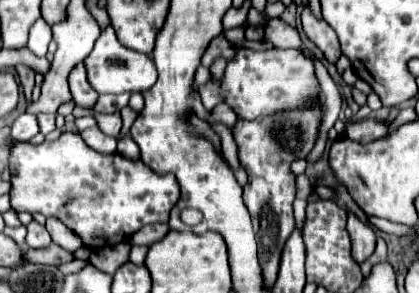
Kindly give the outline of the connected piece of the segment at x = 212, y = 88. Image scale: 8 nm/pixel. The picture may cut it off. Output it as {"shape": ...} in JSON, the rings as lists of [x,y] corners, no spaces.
{"shape":[[[208,82],[200,88],[200,96],[202,96],[202,104],[206,106],[206,110],[210,110],[212,106],[216,106],[220,102],[220,82]]]}

